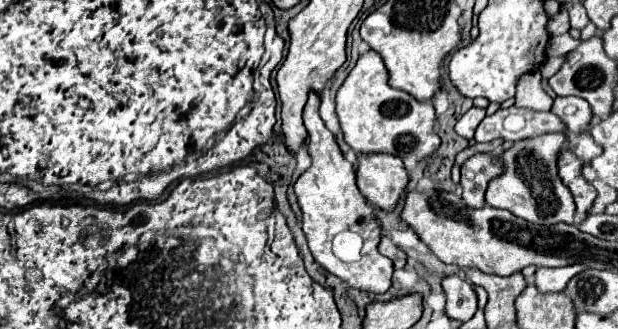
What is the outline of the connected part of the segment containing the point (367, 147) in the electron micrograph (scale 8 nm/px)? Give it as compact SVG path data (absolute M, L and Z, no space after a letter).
M374 50L362 54L358 58L356 66L352 68L348 78L340 86L340 90L336 94L336 116L340 122L342 134L344 134L344 142L356 154L378 154L378 152L382 152L382 154L392 154L392 156L400 156L400 158L414 154L418 160L424 160L426 156L432 156L440 146L440 138L434 132L434 106L432 106L432 102L430 100L418 102L412 96L408 96L406 92L394 90L388 84L386 66L384 66L382 58Z

